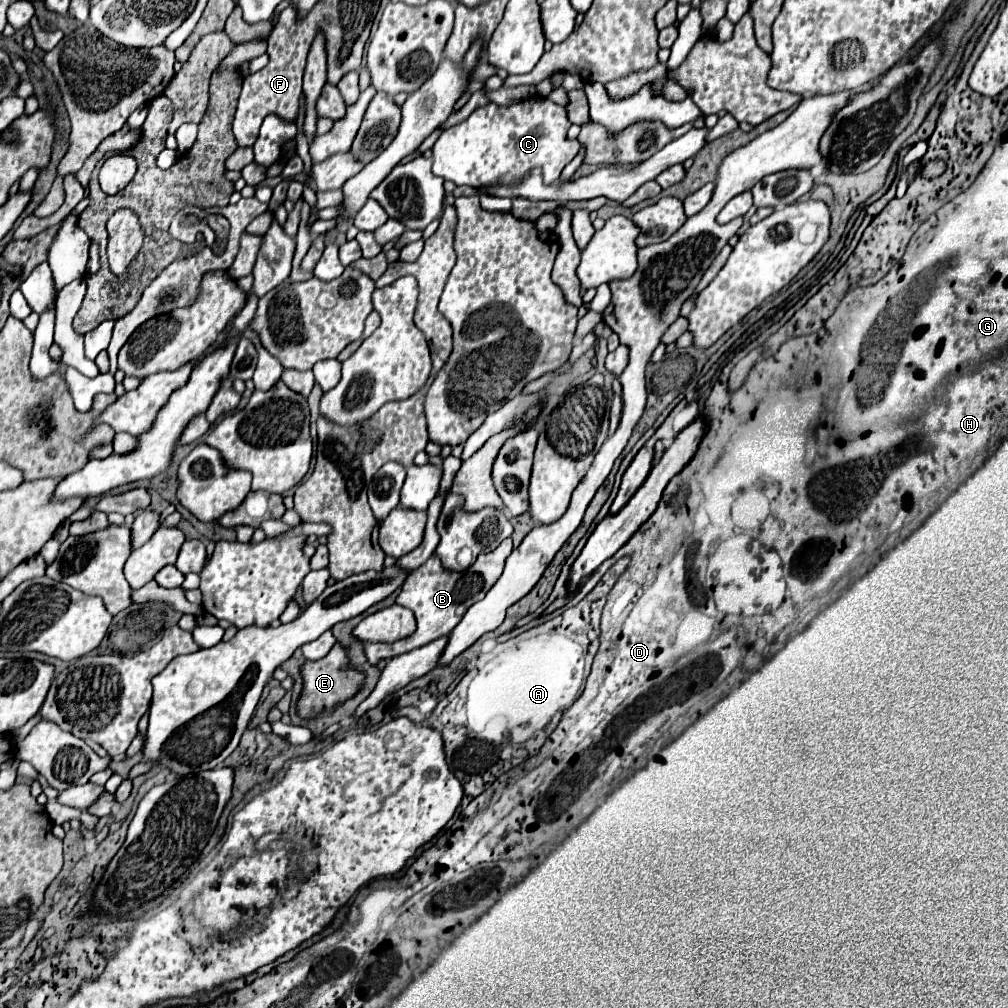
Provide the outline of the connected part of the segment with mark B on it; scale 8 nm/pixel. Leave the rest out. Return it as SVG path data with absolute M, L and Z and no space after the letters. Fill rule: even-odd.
M508 537L492 553L478 555L476 563L472 567L468 567L466 571L460 571L460 573L444 571L440 567L440 559L436 559L436 555L432 555L428 559L428 563L424 563L424 567L420 567L420 571L414 571L406 577L402 591L396 597L396 603L402 603L406 609L410 609L414 613L416 623L418 623L416 633L410 635L408 639L402 639L400 643L394 643L394 645L366 645L368 661L372 665L376 665L378 659L390 659L390 657L408 653L416 647L422 647L434 639L450 635L452 629L462 621L468 607L474 605L476 601L484 599L488 589L498 581L510 553L512 553L512 539Z

